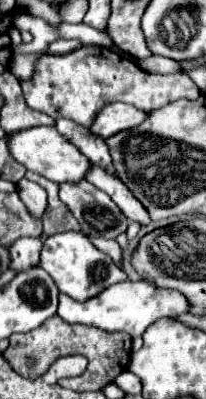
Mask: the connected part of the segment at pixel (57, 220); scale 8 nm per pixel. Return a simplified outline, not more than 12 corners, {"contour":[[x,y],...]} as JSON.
{"contour":[[31,171],[25,178],[49,193],[49,209],[42,218],[47,236],[79,231],[79,223],[57,197],[57,183]]}

